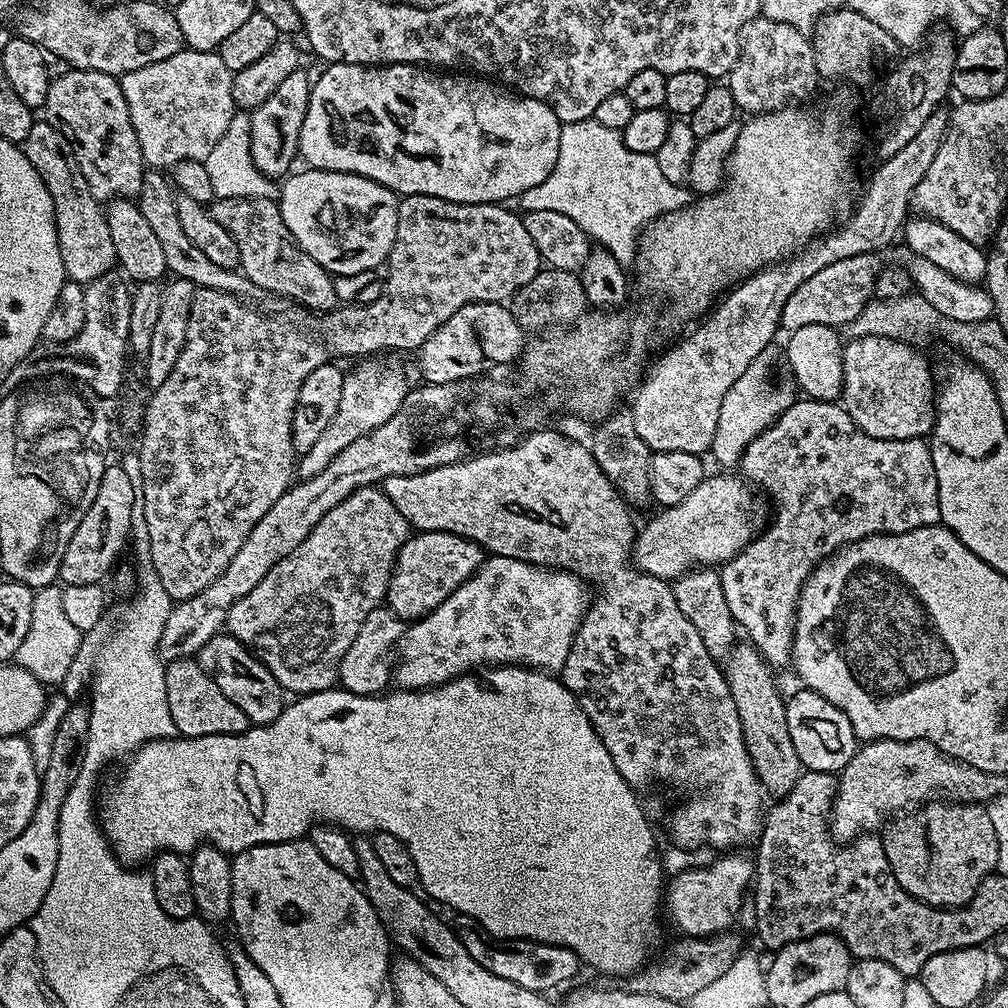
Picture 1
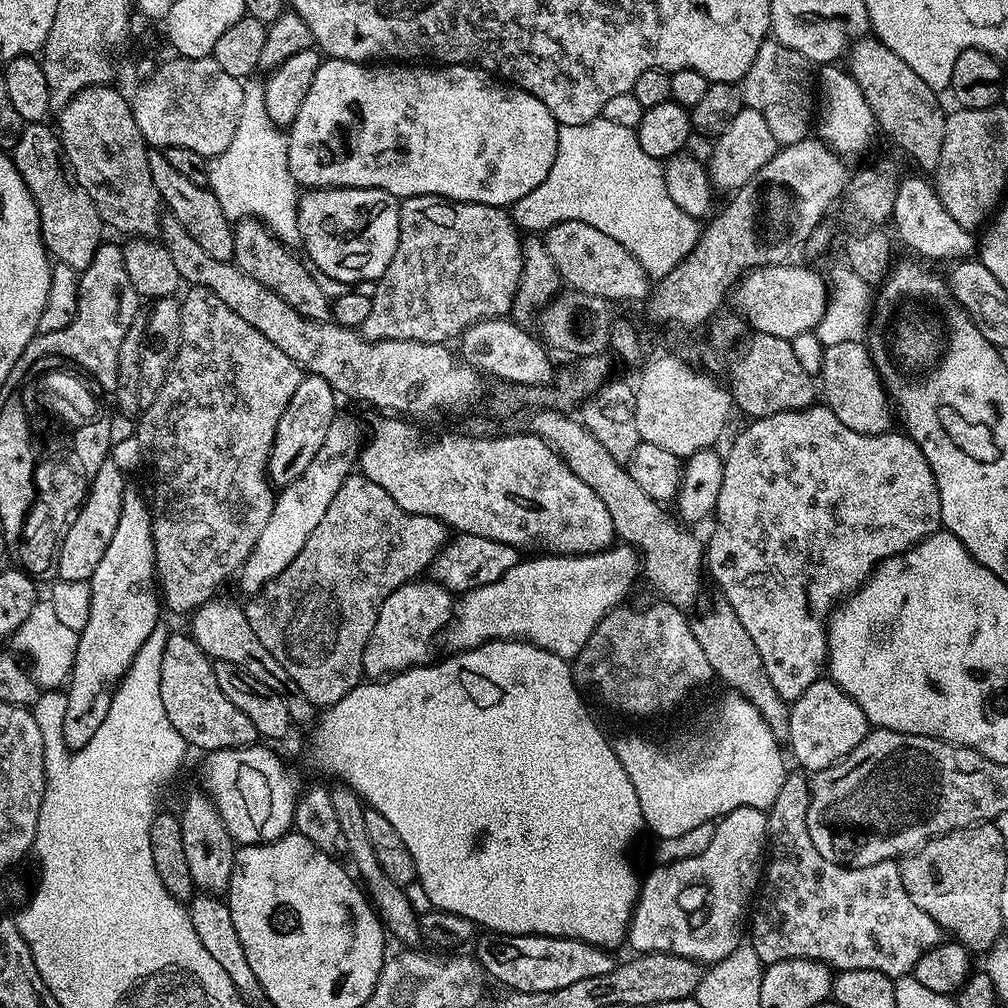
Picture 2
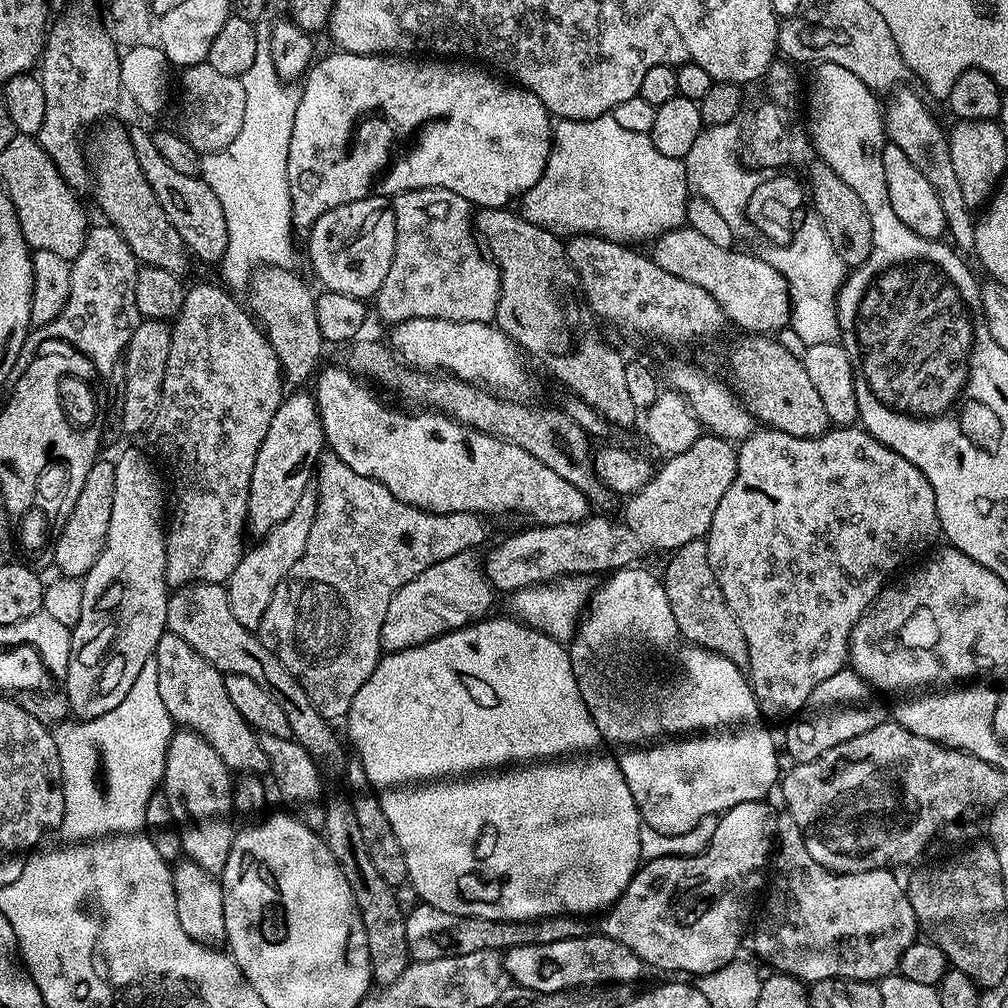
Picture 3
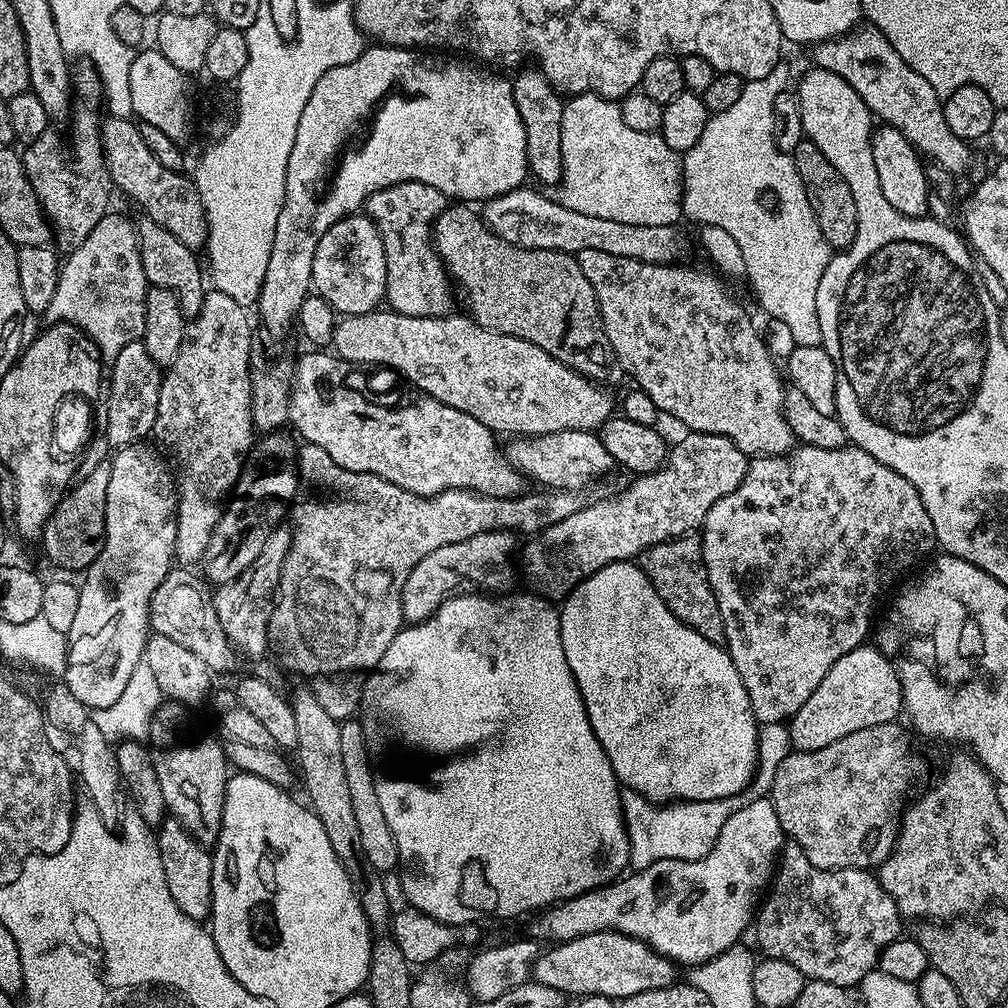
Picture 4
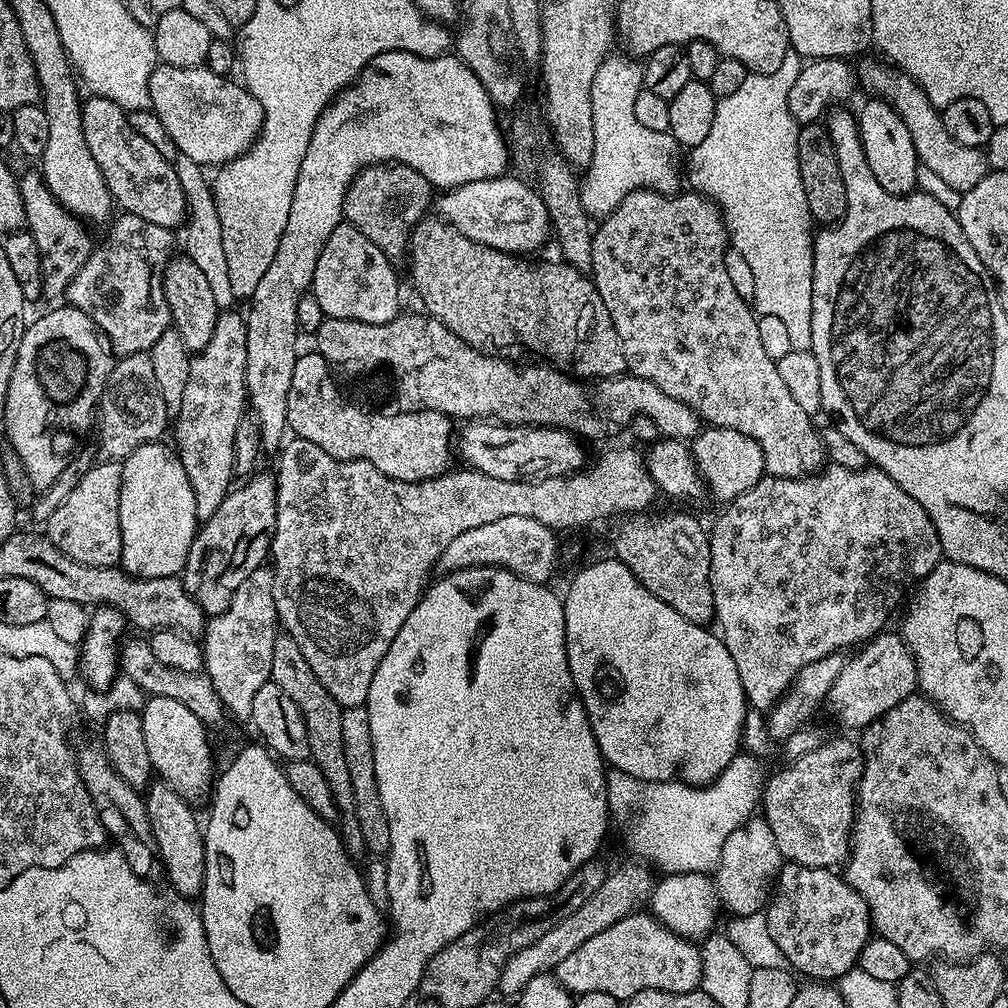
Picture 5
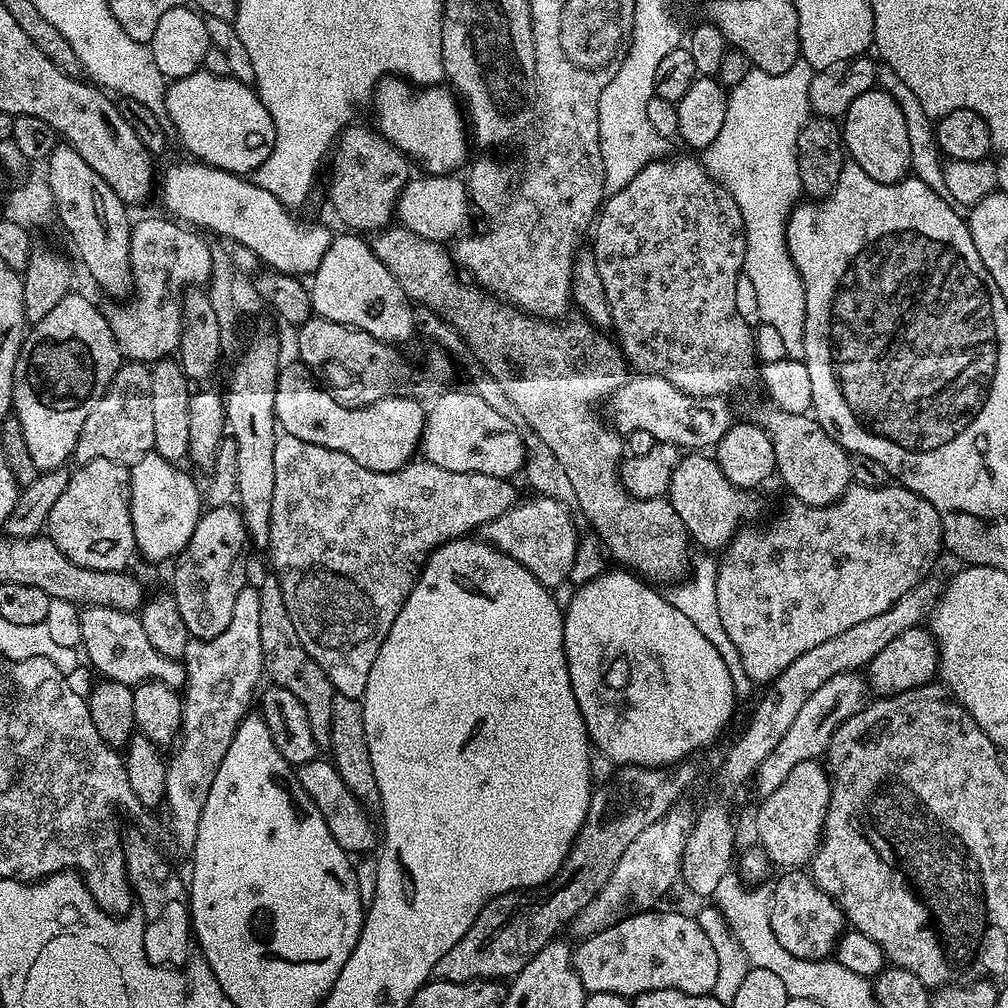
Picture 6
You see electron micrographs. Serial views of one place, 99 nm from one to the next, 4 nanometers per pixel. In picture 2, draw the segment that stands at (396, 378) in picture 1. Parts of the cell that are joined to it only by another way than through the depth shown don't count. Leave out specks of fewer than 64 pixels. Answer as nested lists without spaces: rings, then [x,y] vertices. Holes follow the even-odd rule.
[[[341,415],[330,426],[330,430],[326,434],[326,442],[322,442],[322,447],[318,449],[318,454],[314,454],[310,466],[306,466],[306,470],[297,480],[290,482],[285,488],[279,489],[274,502],[274,510],[270,514],[265,528],[262,529],[258,542],[254,542],[254,550],[246,558],[246,562],[240,567],[238,573],[240,588],[245,592],[245,597],[251,598],[258,595],[270,581],[278,578],[278,574],[282,574],[282,570],[286,570],[286,566],[290,566],[290,562],[294,562],[294,558],[298,558],[298,554],[302,554],[302,546],[306,546],[306,542],[310,542],[310,534],[314,534],[318,522],[322,522],[326,510],[330,510],[330,502],[334,502],[334,494],[338,494],[346,477],[353,475],[358,464],[358,453],[361,447],[362,436],[360,440],[359,426],[350,417]]]

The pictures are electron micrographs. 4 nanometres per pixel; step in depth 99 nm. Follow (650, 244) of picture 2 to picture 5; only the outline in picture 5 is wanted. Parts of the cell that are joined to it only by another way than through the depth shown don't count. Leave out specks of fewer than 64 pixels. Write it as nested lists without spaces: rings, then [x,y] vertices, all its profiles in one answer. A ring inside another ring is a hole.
[[[614,54],[608,55],[598,66],[594,82],[590,86],[590,105],[593,107],[594,150],[593,158],[586,167],[588,177],[583,177],[580,185],[582,206],[593,218],[611,215],[616,208],[629,199],[631,192],[655,190],[663,196],[671,196],[681,191],[682,185],[682,149],[670,133],[658,130],[646,130],[638,118],[634,118],[634,101],[637,100],[644,83],[644,70],[639,63],[627,64],[618,60]]]

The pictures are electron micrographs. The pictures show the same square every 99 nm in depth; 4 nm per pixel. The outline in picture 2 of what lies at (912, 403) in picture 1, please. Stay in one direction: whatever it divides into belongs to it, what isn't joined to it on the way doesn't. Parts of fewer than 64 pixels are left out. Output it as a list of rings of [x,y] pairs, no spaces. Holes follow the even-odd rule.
[[[861,341],[838,342],[838,346],[824,348],[818,384],[822,389],[823,403],[835,414],[838,422],[842,422],[842,426],[850,426],[850,430],[858,430],[858,434],[882,434],[893,427],[893,405],[890,403],[888,393],[884,391],[884,381],[876,372],[876,367],[872,365],[872,357],[869,356],[867,347]]]

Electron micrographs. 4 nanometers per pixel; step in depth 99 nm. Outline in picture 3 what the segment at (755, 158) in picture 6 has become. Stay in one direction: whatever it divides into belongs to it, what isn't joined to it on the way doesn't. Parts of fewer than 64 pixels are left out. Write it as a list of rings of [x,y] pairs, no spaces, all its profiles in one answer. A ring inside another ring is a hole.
[[[733,122],[713,128],[705,127],[698,138],[694,138],[690,154],[686,154],[683,159],[689,189],[714,206],[714,210],[718,210],[719,216],[725,220],[726,226],[730,226],[736,238],[753,235],[754,229],[748,222],[747,203],[762,179],[759,171],[742,163],[742,128],[740,132],[738,125]],[[808,214],[804,221],[803,219],[799,221],[798,230],[794,232],[793,240],[788,245],[772,246],[768,250],[768,253],[763,253],[763,259],[770,266],[774,266],[774,270],[778,270],[778,274],[782,274],[782,278],[788,283],[789,293],[794,297],[790,327],[797,332],[806,345],[835,341],[838,336],[836,308],[828,308],[828,304],[836,304],[836,293],[844,284],[846,266],[842,262],[842,258],[838,258],[838,250],[834,250],[834,242],[830,242],[830,234],[826,234],[820,219],[814,214]]]

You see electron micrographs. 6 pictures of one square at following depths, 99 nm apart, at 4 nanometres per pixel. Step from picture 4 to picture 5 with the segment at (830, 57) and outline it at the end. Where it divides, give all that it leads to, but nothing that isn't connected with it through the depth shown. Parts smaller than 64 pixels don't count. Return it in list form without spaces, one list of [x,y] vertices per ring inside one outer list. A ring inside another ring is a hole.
[[[864,60],[860,65],[855,65],[859,87],[865,88],[869,97],[885,100],[899,114],[902,122],[906,122],[906,130],[910,130],[910,142],[914,142],[916,159],[921,165],[938,174],[956,194],[963,194],[978,186],[978,182],[982,182],[982,178],[990,171],[987,151],[974,146],[962,146],[962,142],[950,138],[940,117],[941,109],[934,107],[930,98],[926,98],[922,86],[891,63],[880,60]]]

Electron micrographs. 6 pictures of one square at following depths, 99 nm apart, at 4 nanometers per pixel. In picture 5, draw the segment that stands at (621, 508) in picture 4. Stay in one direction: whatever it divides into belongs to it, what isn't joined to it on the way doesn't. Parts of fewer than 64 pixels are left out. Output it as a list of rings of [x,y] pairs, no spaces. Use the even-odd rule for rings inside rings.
[[[705,427],[696,433],[690,444],[692,456],[696,459],[696,469],[700,471],[703,483],[712,491],[712,496],[721,502],[727,502],[746,494],[766,473],[762,446],[754,442],[746,434],[738,434],[738,430],[729,428]]]

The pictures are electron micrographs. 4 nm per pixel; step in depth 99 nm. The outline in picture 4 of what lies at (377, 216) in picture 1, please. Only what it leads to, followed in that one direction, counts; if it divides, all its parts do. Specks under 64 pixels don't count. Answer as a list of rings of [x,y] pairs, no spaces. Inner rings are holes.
[[[363,215],[361,220],[356,219],[360,218],[345,218],[328,228],[322,242],[318,242],[316,251],[315,291],[322,294],[334,312],[341,317],[377,311],[386,300],[386,254],[382,250],[380,229],[368,215]]]

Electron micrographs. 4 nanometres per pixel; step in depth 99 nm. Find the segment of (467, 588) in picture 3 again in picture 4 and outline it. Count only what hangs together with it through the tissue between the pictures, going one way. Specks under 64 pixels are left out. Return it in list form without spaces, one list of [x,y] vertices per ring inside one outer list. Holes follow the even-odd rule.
[[[487,532],[486,534],[474,534],[474,538],[466,538],[466,542],[450,542],[450,546],[441,546],[439,550],[433,550],[432,553],[426,554],[426,558],[422,558],[422,562],[418,562],[418,566],[414,566],[414,570],[410,570],[410,578],[406,578],[406,586],[402,590],[402,614],[404,615],[405,621],[407,621],[408,624],[420,624],[426,618],[430,618],[431,616],[433,616],[438,610],[438,606],[442,606],[442,602],[448,599],[449,596],[453,595],[453,593],[455,593],[457,589],[459,589],[456,587],[459,586],[460,579],[462,579],[463,576],[468,576],[469,582],[472,583],[469,585],[471,585],[473,589],[483,590],[485,593],[488,594],[507,593],[509,589],[511,589],[508,587],[510,587],[511,584],[515,582],[516,576],[518,580],[518,564],[517,561],[514,559],[518,552],[518,544],[516,548],[516,540],[517,537],[511,532]]]

